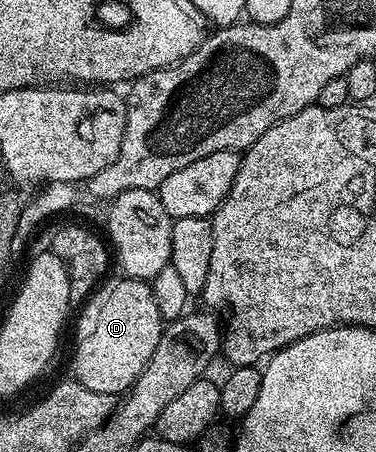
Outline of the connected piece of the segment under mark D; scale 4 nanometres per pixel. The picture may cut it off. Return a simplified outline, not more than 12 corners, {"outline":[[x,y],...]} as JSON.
{"outline":[[145,280],[81,306],[72,377],[122,395],[164,322]]}

